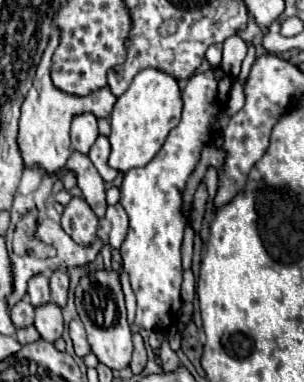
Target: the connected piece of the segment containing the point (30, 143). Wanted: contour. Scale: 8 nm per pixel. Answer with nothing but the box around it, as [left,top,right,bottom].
[19,30,117,174]

